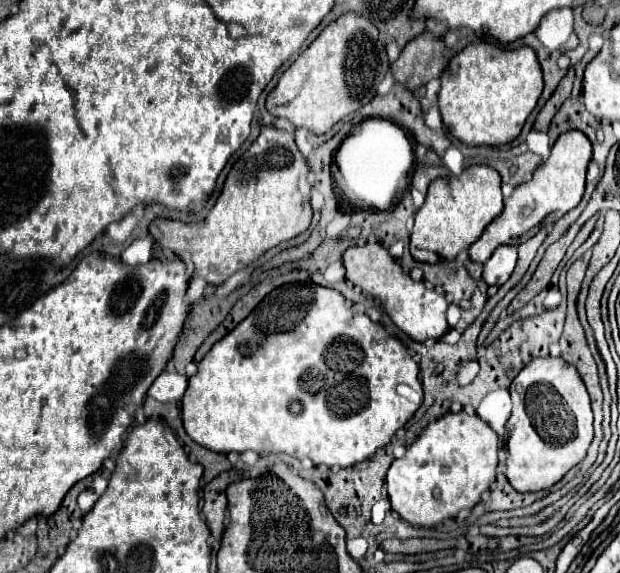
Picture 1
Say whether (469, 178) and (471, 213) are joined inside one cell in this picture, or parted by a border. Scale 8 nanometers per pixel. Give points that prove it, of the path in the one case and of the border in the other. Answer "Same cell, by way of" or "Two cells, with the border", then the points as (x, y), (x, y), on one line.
Same cell, by way of (472, 196)

